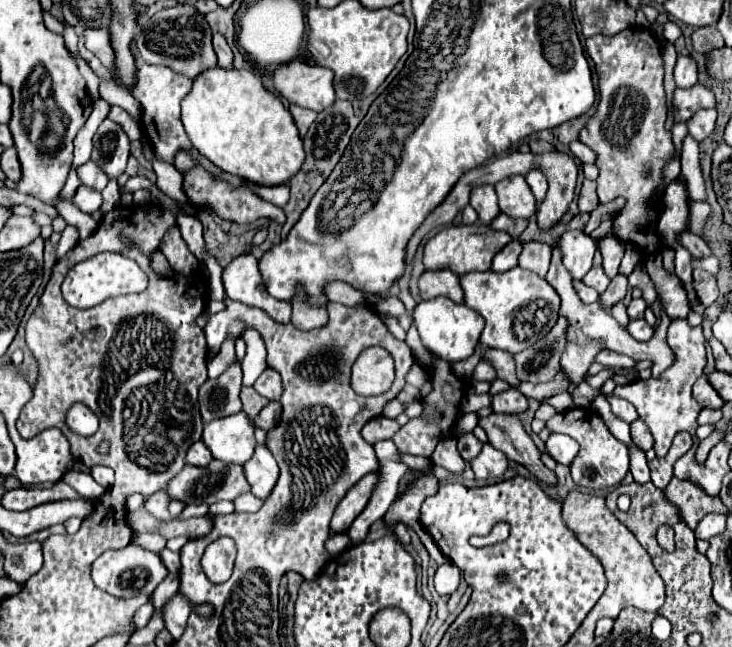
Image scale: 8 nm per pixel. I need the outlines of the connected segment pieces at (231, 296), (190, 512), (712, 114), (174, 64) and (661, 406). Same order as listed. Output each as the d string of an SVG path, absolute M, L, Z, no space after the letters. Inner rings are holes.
M252 254L236 256L224 268L222 282L224 282L228 300L262 308L272 318L276 318L276 322L290 322L292 304L284 300L276 300L266 292L260 272L258 272L258 260Z
M190 504L190 506L186 506L186 508L182 510L180 520L186 520L186 518L190 518L190 516L204 516L206 512L208 512L208 506L206 506L206 504Z
M710 108L710 110L698 110L688 122L688 132L694 136L694 140L702 142L704 138L708 138L714 130L714 122L716 122L716 110Z
M178 4L172 8L164 8L156 12L152 18L142 22L142 34L136 40L136 50L142 56L146 64L160 64L176 70L178 74L184 74L188 78L196 78L200 70L216 66L216 56L218 56L218 66L220 68L230 68L232 66L232 50L226 44L226 38L222 34L214 34L204 20L204 16L192 6L192 4Z
M674 320L668 326L668 344L674 348L676 362L661 374L659 378L649 378L647 380L638 379L630 382L626 386L616 386L614 396L626 398L640 414L644 424L650 428L654 436L654 450L656 456L662 458L672 446L672 440L678 432L686 430L690 434L696 432L696 416L700 412L700 404L692 398L692 384L702 376L702 370L706 366L706 338L702 334L702 328L690 328L686 320ZM658 382L658 388L652 390L652 384Z

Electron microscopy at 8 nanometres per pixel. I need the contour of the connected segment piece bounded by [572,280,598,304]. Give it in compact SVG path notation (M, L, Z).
M574 280L572 284L574 284L574 290L578 292L578 296L580 296L580 300L582 300L584 304L590 304L590 302L596 302L596 300L598 300L596 290L590 290L588 286L584 286L582 280Z

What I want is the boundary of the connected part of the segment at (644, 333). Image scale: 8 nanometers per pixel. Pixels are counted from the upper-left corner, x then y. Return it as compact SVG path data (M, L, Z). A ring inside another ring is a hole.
M638 318L638 320L632 320L632 322L628 324L628 332L630 332L632 338L636 338L636 340L644 340L644 342L646 342L648 338L652 338L654 328L648 326L648 322L646 322L644 318Z

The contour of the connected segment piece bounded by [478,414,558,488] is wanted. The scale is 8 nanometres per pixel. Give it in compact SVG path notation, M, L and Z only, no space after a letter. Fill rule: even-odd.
M490 414L486 418L480 418L478 424L484 428L488 442L496 450L502 450L508 456L508 460L528 468L530 474L538 478L538 482L544 482L550 488L558 486L556 474L542 464L540 450L526 434L516 414Z

